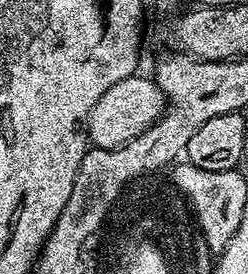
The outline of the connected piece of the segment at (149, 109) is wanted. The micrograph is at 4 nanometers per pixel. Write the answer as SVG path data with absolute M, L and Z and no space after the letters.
M133 74L122 82L110 86L88 116L86 131L89 141L97 148L120 148L126 142L138 138L164 115L166 101L164 92L156 85L155 79L148 80L141 74Z

